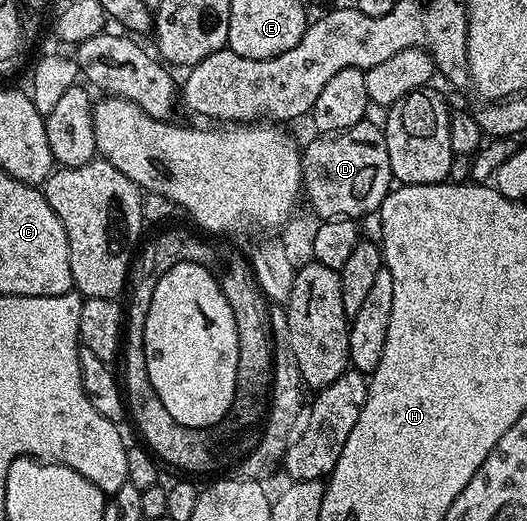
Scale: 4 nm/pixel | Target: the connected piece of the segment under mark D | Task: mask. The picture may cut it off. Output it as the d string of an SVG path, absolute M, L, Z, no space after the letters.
M365 118L359 120L354 126L350 126L345 132L337 132L335 134L320 134L307 145L306 143L302 148L302 155L300 161L302 162L302 196L306 201L308 199L307 206L316 216L320 218L361 218L360 216L368 216L371 214L379 213L382 202L388 196L388 193L392 191L394 187L394 181L392 178L392 171L390 170L390 154L386 154L386 138L384 137L383 127L379 123L371 124L371 119Z

